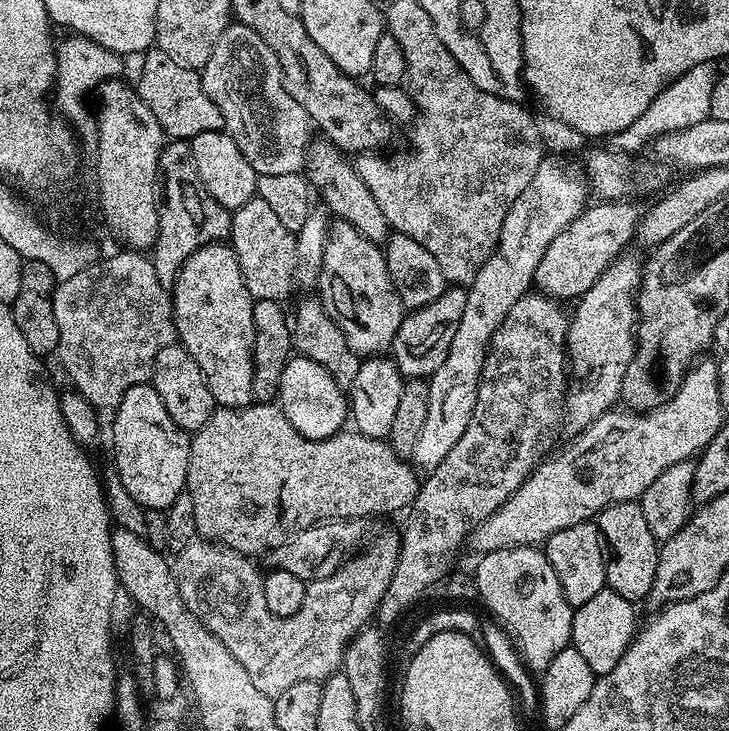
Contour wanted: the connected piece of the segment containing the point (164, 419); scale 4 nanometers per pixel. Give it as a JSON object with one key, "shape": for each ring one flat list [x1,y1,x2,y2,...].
{"shape":[[151,383,130,386,130,390,122,394,122,402,114,410,113,416,116,416,112,420,112,452,116,455,115,475,120,477,122,486,143,509,168,509,170,502,174,502,174,498,178,498,178,494,185,491,188,483,189,433,179,428,174,418,170,418,170,414,166,414,166,406,162,406,162,398,158,398,158,390,154,390]]}

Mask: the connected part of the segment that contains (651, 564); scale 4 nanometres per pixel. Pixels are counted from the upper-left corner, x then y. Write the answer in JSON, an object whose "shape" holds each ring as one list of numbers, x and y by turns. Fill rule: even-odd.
{"shape":[[635,500,611,504,609,508,601,510,598,527,606,545,607,587,613,588,627,600,647,601,654,586,654,570,658,570,660,544,654,538,654,534,650,534,650,526,646,523,646,514,642,514,642,506]]}

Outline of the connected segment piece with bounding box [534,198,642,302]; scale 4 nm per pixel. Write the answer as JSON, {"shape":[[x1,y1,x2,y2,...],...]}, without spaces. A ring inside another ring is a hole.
{"shape":[[625,198,615,202,596,202,596,205,585,207,578,218,574,218,574,222,570,222,570,226,566,226,566,230,562,230,562,234,558,234,558,238,554,238,554,242,550,242,550,247,546,249,546,254,542,254,542,262,538,262,538,270,536,271,535,287,539,289,545,296,550,296,554,300,567,302,567,300,575,301,577,298,584,296,586,290,590,290,590,286,594,286,594,282,598,282,598,278,607,270,614,261,619,259,628,242,636,236,636,228,641,220,642,208,639,207,631,199]]}

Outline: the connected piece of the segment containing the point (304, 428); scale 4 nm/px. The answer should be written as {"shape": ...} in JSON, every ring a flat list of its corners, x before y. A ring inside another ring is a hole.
{"shape":[[299,354,293,355,282,370,278,407,284,411,286,418,290,418,290,426,311,440,325,440,336,435,345,427,350,416,349,397,345,389,334,382,330,370]]}

